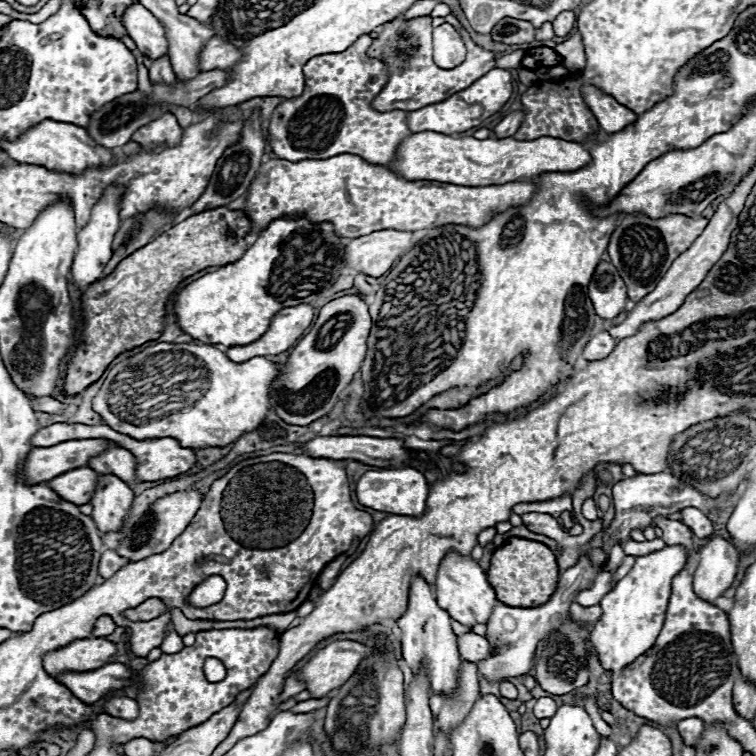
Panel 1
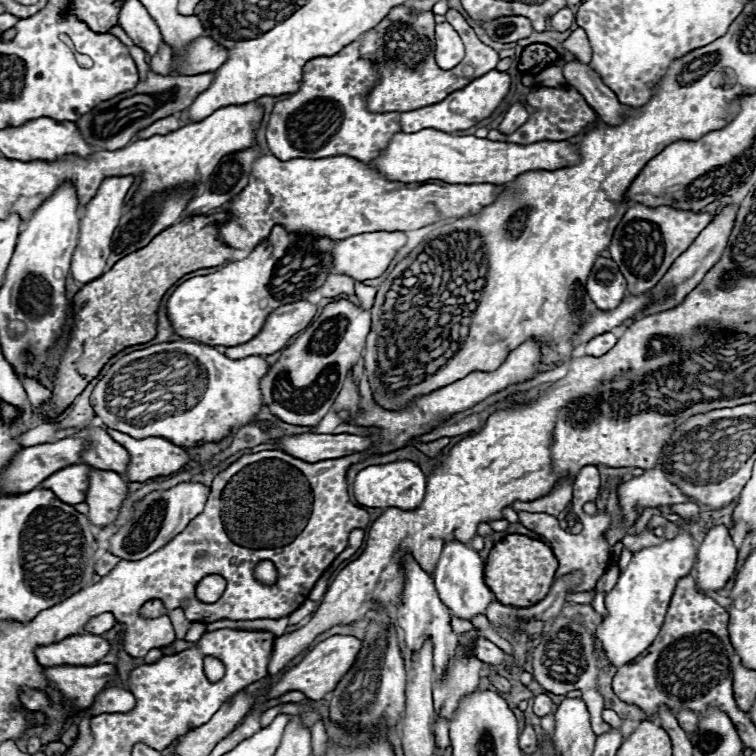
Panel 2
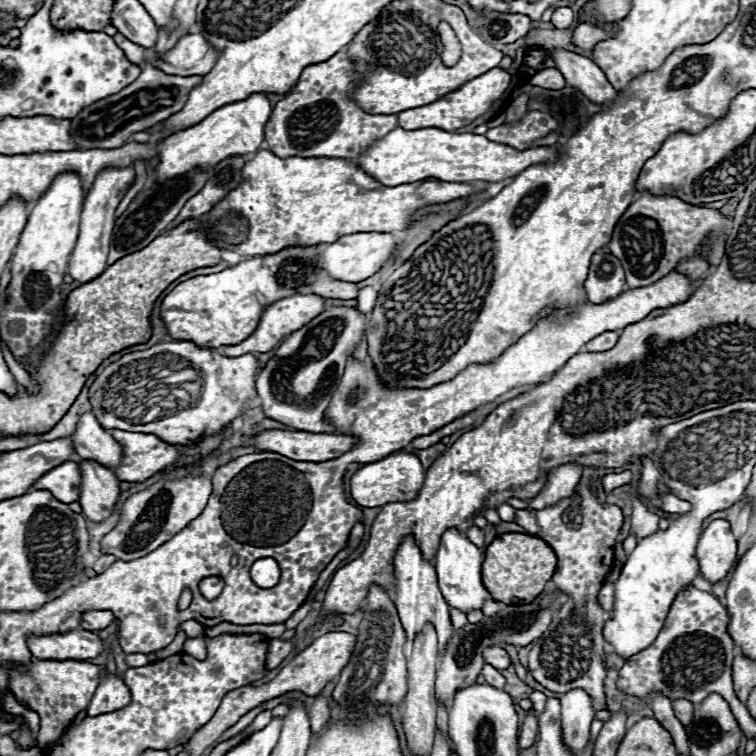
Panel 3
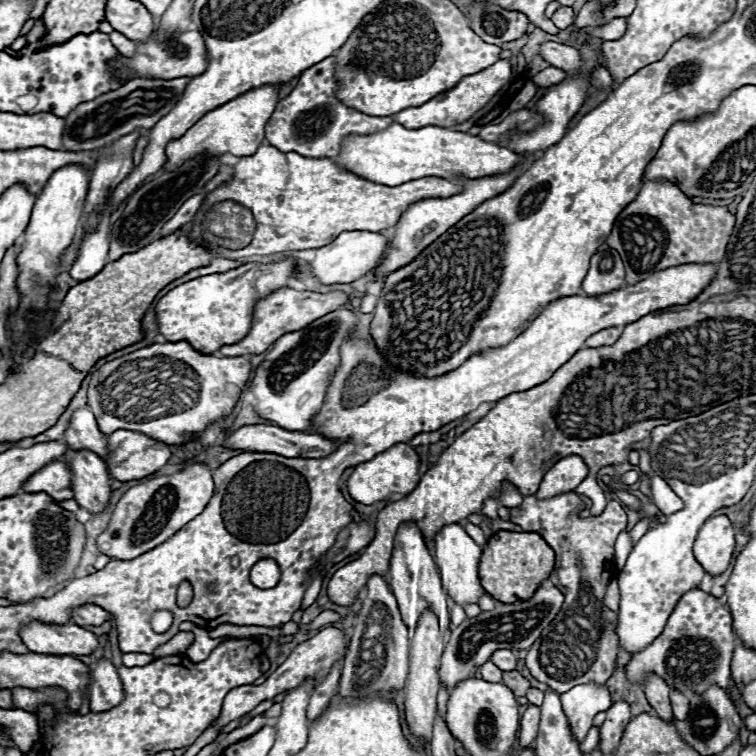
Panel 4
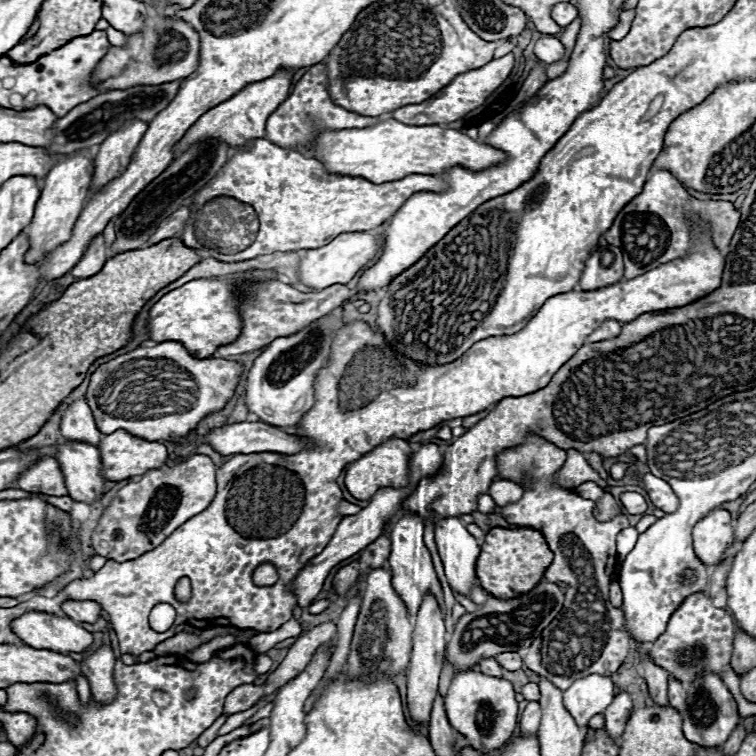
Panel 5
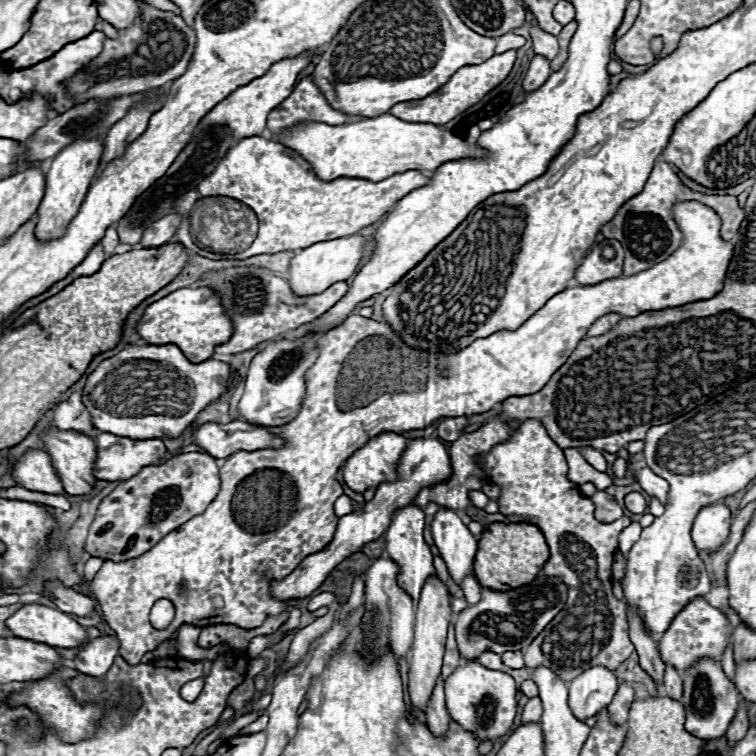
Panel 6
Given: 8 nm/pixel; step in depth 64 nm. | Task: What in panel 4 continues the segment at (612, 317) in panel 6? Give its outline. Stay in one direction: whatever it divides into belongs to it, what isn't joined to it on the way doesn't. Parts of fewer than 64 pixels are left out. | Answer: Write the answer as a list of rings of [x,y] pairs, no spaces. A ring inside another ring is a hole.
[[[606,328],[606,330],[600,330],[598,334],[590,336],[586,340],[586,348],[600,348],[600,346],[612,346],[616,340],[620,338],[620,330],[618,328]]]

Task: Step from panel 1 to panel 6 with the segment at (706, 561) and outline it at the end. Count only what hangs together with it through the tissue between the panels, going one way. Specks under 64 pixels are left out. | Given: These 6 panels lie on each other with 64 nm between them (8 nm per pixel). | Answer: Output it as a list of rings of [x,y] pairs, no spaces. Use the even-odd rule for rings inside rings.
[[[722,502],[702,508],[692,526],[692,540],[698,552],[706,556],[716,552],[728,540],[730,522],[730,510]]]

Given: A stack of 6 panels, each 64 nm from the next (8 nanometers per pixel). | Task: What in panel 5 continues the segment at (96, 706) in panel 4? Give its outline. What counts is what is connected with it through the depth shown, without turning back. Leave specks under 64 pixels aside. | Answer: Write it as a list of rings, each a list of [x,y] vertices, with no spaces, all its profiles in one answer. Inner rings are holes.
[[[98,648],[96,652],[90,652],[84,662],[80,662],[84,676],[90,682],[92,696],[98,704],[110,704],[114,702],[118,690],[114,682],[114,654],[112,648]]]

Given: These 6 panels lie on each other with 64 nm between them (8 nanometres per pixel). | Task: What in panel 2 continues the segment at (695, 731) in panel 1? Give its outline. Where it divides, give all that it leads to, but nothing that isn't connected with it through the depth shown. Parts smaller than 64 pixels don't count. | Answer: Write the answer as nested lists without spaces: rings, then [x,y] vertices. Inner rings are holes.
[[[680,710],[680,712],[676,714],[676,720],[678,720],[678,724],[682,726],[682,730],[684,730],[688,736],[692,736],[694,730],[698,728],[698,714],[694,714],[694,712],[690,712],[690,710]]]

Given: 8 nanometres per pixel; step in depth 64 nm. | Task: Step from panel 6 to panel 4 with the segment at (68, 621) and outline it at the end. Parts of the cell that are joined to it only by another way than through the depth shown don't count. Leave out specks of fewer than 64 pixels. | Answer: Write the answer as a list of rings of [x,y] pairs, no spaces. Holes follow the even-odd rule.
[[[42,622],[26,624],[22,640],[30,652],[54,656],[90,656],[98,648],[98,636],[78,624],[46,626]]]

